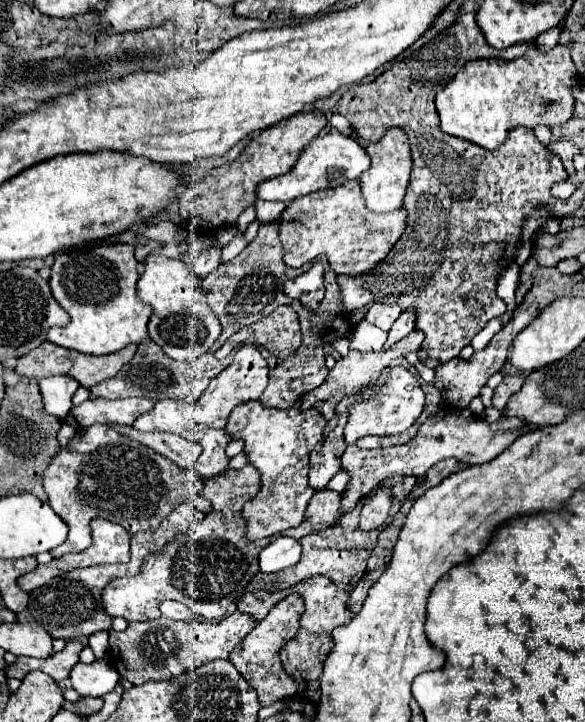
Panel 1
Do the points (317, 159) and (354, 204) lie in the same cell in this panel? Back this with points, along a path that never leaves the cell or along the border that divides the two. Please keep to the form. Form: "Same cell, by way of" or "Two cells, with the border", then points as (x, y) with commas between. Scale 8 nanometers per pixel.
Two cells, with the border (288, 205), (294, 202), (294, 199), (303, 198), (306, 195), (313, 194), (313, 192), (326, 190), (327, 188), (336, 188), (354, 179), (359, 180)

